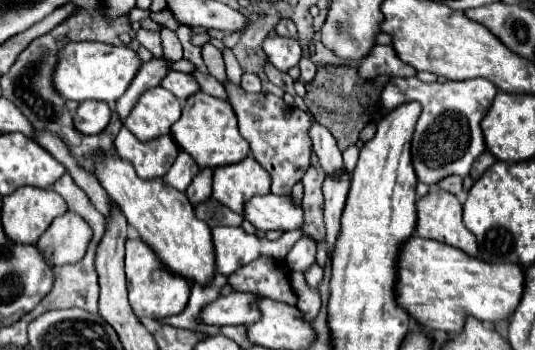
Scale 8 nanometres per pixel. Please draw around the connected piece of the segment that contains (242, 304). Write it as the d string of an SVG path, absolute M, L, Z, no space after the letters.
M231 292L229 296L221 296L201 310L199 322L215 324L215 326L253 324L261 320L261 310L257 306L259 298L261 296L253 292Z

